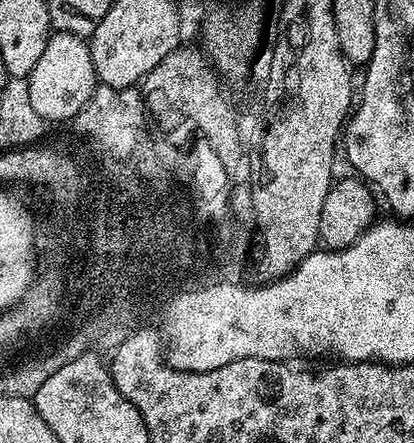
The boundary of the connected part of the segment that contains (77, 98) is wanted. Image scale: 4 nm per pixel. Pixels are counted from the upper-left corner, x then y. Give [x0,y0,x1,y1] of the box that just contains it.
[26,32,98,122]

